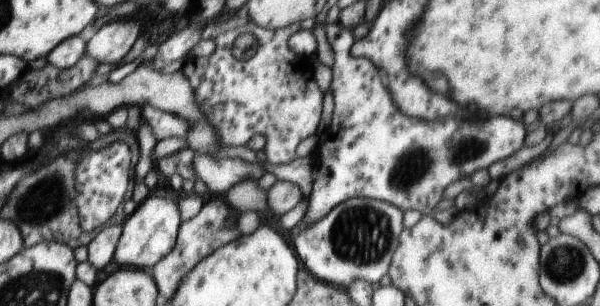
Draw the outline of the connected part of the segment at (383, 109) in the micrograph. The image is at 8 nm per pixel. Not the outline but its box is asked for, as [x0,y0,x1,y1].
[290,22,524,235]

